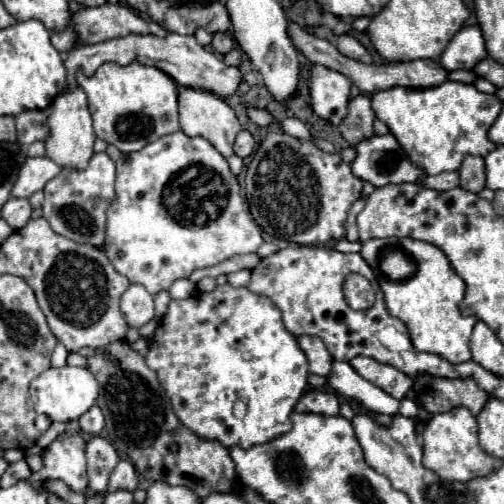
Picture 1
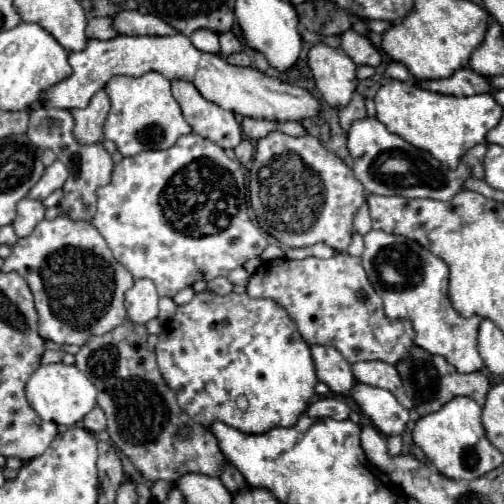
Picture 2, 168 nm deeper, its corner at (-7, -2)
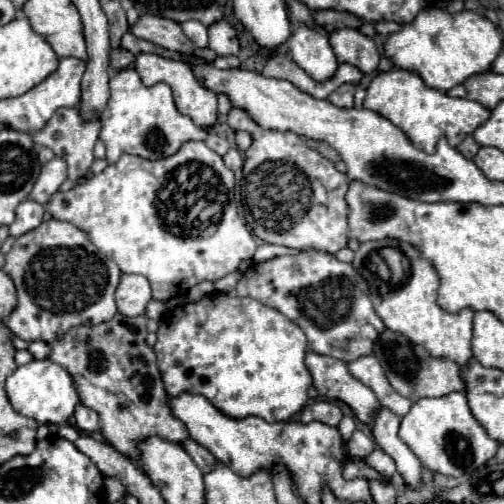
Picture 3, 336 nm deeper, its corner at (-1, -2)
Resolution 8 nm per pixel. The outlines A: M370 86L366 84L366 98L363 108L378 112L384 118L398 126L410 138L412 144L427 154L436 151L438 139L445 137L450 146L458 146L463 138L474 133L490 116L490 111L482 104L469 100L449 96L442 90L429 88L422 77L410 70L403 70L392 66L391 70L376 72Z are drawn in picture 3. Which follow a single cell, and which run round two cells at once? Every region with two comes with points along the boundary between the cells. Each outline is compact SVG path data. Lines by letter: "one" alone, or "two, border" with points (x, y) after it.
A: one

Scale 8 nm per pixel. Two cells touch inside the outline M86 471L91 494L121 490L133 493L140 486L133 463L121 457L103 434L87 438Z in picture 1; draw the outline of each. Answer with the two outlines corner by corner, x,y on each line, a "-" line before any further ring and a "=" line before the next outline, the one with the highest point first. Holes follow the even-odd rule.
103,434
89,436
86,444
86,471
91,494
106,493
112,470
121,456
=
121,457
115,469
112,470
106,492
125,490
133,493
140,486
137,480
140,481
140,478
135,467
133,467
133,463

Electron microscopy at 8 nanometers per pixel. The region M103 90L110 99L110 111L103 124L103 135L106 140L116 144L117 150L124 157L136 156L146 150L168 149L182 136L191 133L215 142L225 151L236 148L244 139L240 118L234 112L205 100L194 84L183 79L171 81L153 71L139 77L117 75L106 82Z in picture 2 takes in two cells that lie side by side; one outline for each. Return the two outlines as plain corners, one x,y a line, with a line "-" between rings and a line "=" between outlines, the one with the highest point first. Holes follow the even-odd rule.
151,71
139,77
117,75
106,82
103,90
110,99
103,135
116,144
124,157
136,156
146,150
168,149
182,136
192,133
172,94
171,80
158,72
=
176,79
171,81
171,85
174,99
192,133
215,142
225,151
236,148
242,142
241,121
234,112
205,100
191,82

